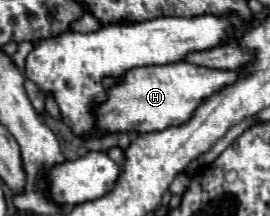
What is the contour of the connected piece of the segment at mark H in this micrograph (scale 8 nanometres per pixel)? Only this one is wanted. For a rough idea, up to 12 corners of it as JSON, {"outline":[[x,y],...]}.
{"outline":[[135,68],[97,108],[105,132],[185,124],[241,70]]}

